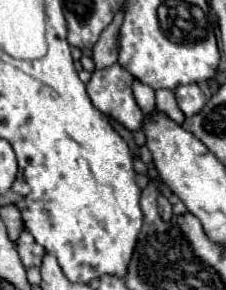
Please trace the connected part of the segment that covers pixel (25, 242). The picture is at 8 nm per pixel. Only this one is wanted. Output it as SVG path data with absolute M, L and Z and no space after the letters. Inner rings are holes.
M26 229L22 231L16 247L18 247L18 255L20 255L20 259L22 259L22 265L24 265L26 269L30 269L30 267L40 267L40 265L42 265L42 257L44 257L46 251L44 251L42 245L38 245L38 243L34 241L34 237L32 237Z

